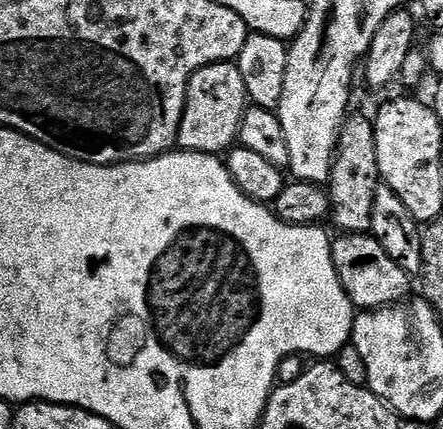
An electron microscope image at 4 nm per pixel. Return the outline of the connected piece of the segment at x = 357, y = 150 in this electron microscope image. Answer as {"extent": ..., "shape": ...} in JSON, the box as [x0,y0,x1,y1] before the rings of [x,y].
{"extent":[329,116,381,234],"shape":[[[348,116],[339,133],[339,146],[335,148],[335,162],[331,168],[329,196],[331,198],[330,220],[335,220],[340,234],[371,232],[373,199],[381,187],[377,167],[377,143],[372,118]]]}

